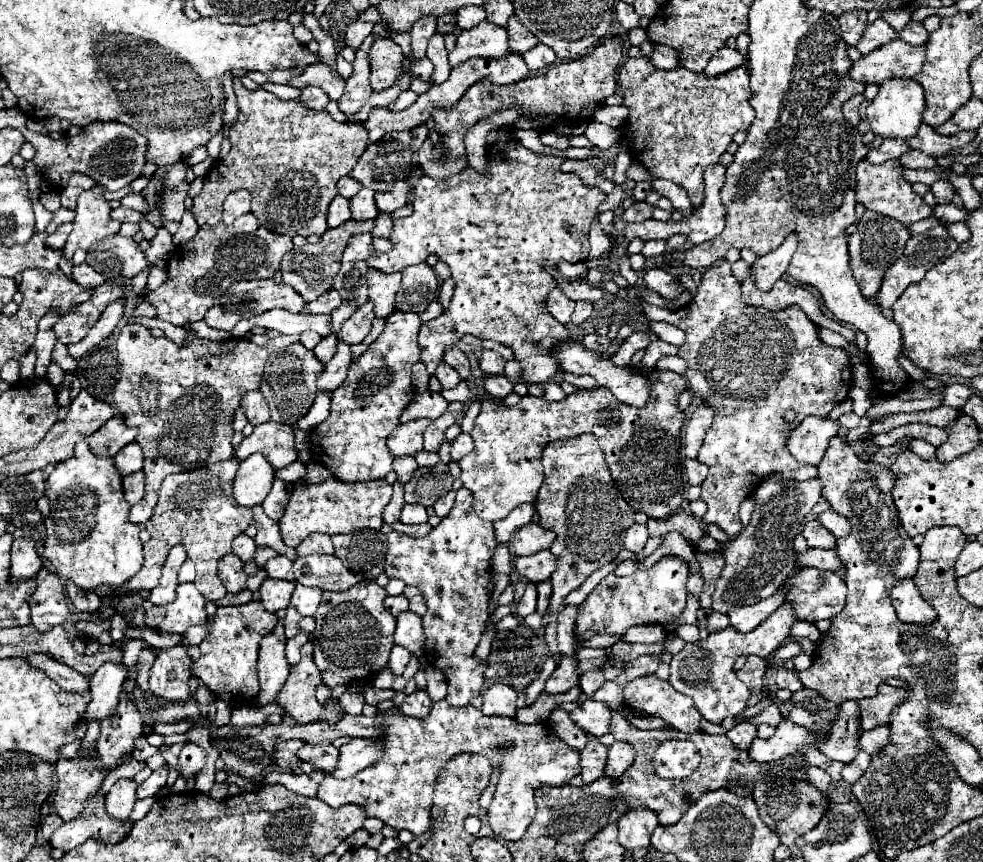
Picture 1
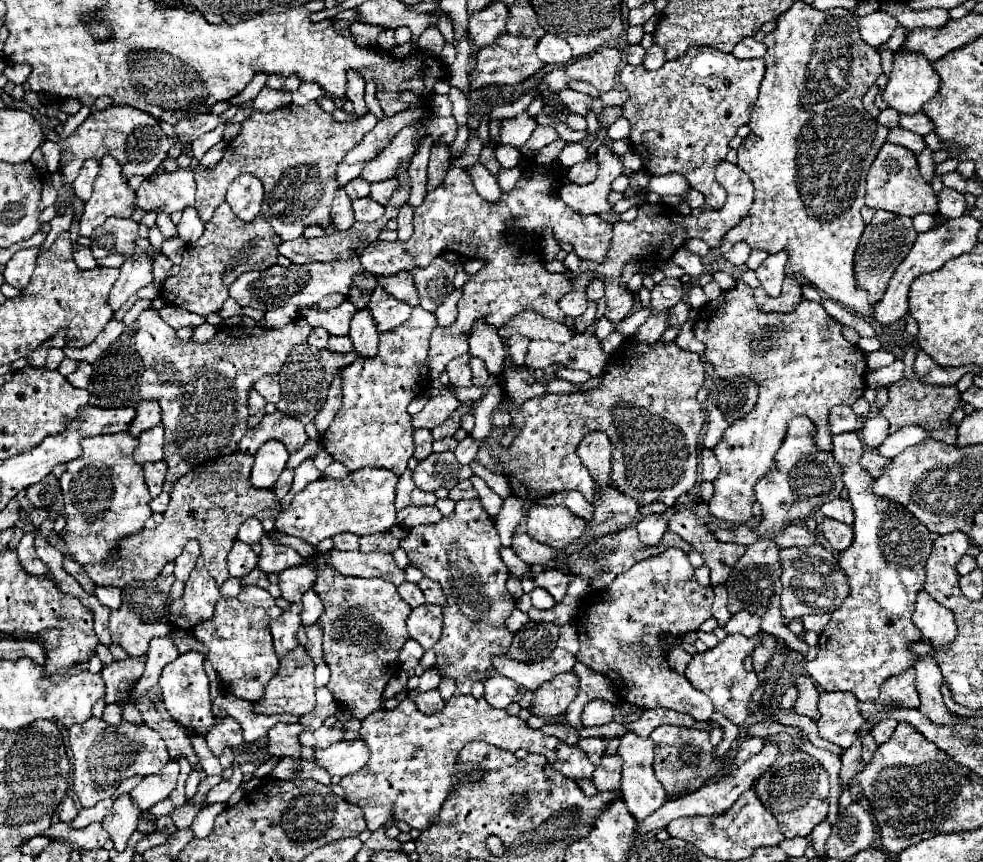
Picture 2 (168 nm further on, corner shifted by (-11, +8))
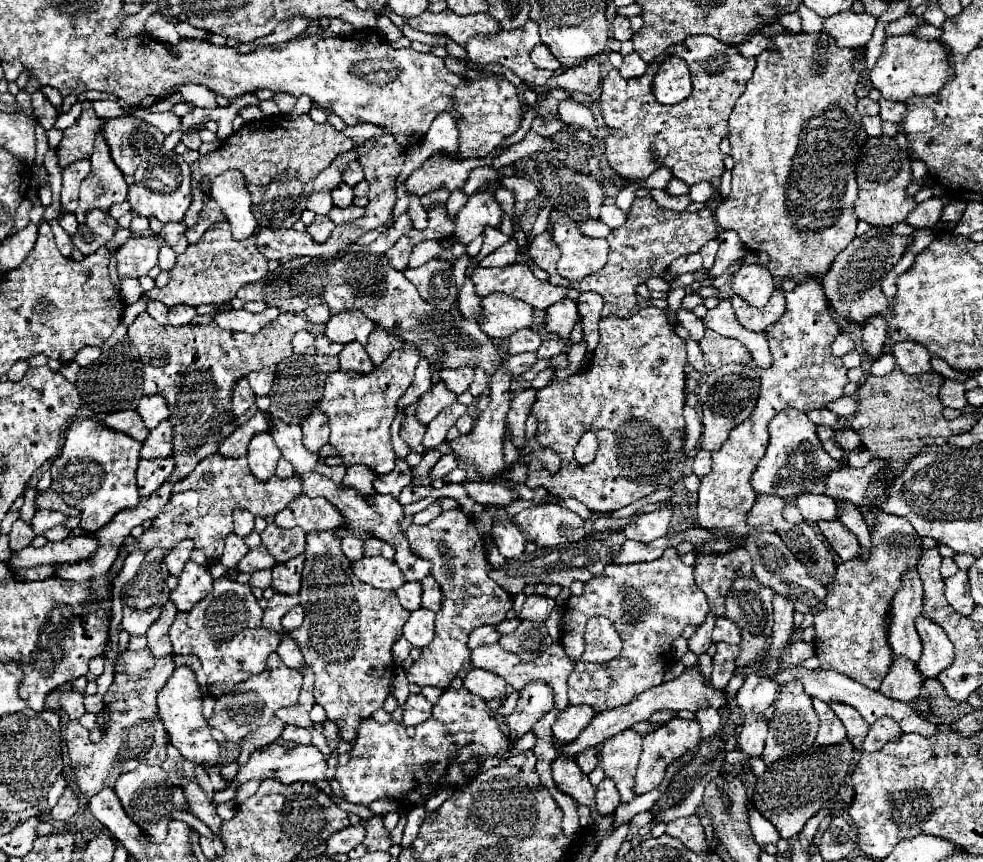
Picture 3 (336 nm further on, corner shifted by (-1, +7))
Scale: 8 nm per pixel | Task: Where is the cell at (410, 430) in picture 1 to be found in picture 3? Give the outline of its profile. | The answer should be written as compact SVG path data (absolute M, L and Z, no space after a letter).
M444 381L432 385L418 401L416 401L416 417L418 421L430 423L444 407L456 401L456 395L444 385Z

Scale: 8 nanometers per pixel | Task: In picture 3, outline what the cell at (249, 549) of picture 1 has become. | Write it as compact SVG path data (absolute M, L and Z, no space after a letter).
M236 509L236 513L234 513L234 533L238 537L246 537L252 531L254 531L254 515L250 511Z

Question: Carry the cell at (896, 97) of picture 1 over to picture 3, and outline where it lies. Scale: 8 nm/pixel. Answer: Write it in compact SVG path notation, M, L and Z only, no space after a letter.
M898 35L886 37L884 49L870 71L870 79L874 87L882 93L882 97L890 101L906 101L914 95L932 95L936 93L948 79L952 79L952 65L950 65L952 51L944 47L938 39L920 39L916 35Z

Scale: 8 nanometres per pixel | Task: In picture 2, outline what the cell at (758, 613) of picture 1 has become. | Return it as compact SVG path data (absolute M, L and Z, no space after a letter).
M738 612L728 620L724 630L726 630L726 634L754 636L754 634L760 632L760 624L762 624L762 620L758 620L758 616L748 614L748 612Z

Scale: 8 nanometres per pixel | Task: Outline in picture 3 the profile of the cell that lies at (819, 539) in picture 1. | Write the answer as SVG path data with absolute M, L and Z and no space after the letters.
M838 519L834 521L820 521L818 529L824 533L824 537L828 539L828 543L832 545L832 549L838 553L838 557L842 561L850 561L854 557L858 557L860 553L860 545L854 533L850 533L846 529L844 523L840 523Z

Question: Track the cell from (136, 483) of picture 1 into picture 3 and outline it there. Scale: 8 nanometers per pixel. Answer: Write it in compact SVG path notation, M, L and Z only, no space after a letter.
M168 457L168 459L154 459L154 461L148 461L148 459L140 459L140 465L138 465L138 491L142 497L154 493L172 473L174 469L174 459Z

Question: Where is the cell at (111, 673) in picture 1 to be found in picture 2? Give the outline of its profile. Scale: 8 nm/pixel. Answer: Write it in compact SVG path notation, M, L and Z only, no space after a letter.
M168 576L164 580L150 580L150 582L134 582L128 584L122 590L122 606L118 610L112 610L110 614L110 636L112 644L122 646L128 656L140 658L146 654L148 642L156 636L170 634L170 622L168 622L168 604L170 604L170 586L174 582L174 576Z

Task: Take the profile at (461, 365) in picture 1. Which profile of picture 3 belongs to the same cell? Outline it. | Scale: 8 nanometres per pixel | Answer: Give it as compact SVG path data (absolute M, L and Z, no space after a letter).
M476 369L474 371L474 381L472 381L472 385L470 385L468 391L474 397L482 397L484 393L488 393L488 381L490 381L490 377L482 369Z

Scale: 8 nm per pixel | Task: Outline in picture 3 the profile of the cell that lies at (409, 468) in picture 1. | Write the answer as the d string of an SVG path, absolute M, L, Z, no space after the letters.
M408 405L404 411L404 421L402 421L402 429L400 429L400 437L410 445L412 451L424 453L424 445L422 445L422 437L426 433L426 425L420 423L416 419L416 409L414 405Z

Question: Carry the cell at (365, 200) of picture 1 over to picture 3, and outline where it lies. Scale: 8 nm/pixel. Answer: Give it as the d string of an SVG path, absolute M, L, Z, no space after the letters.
M350 205L348 209L336 209L336 207L332 207L330 213L328 213L328 217L330 217L336 225L356 221L356 219L360 219L362 215L364 215L364 209L362 209L362 207L356 207L356 205Z

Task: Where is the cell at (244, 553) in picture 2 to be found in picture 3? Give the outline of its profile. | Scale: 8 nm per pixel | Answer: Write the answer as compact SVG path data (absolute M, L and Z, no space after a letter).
M230 533L230 535L226 537L226 547L224 547L224 553L222 553L220 561L222 561L226 567L234 569L234 567L238 565L238 561L240 561L248 551L250 551L250 549L246 547L244 539L242 539L242 537L236 537L236 533Z

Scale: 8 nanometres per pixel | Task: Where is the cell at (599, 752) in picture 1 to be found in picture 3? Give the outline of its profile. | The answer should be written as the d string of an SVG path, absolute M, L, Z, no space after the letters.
M604 779L596 789L596 809L600 813L614 813L620 805L620 797L616 793L616 785L612 785L612 779Z

